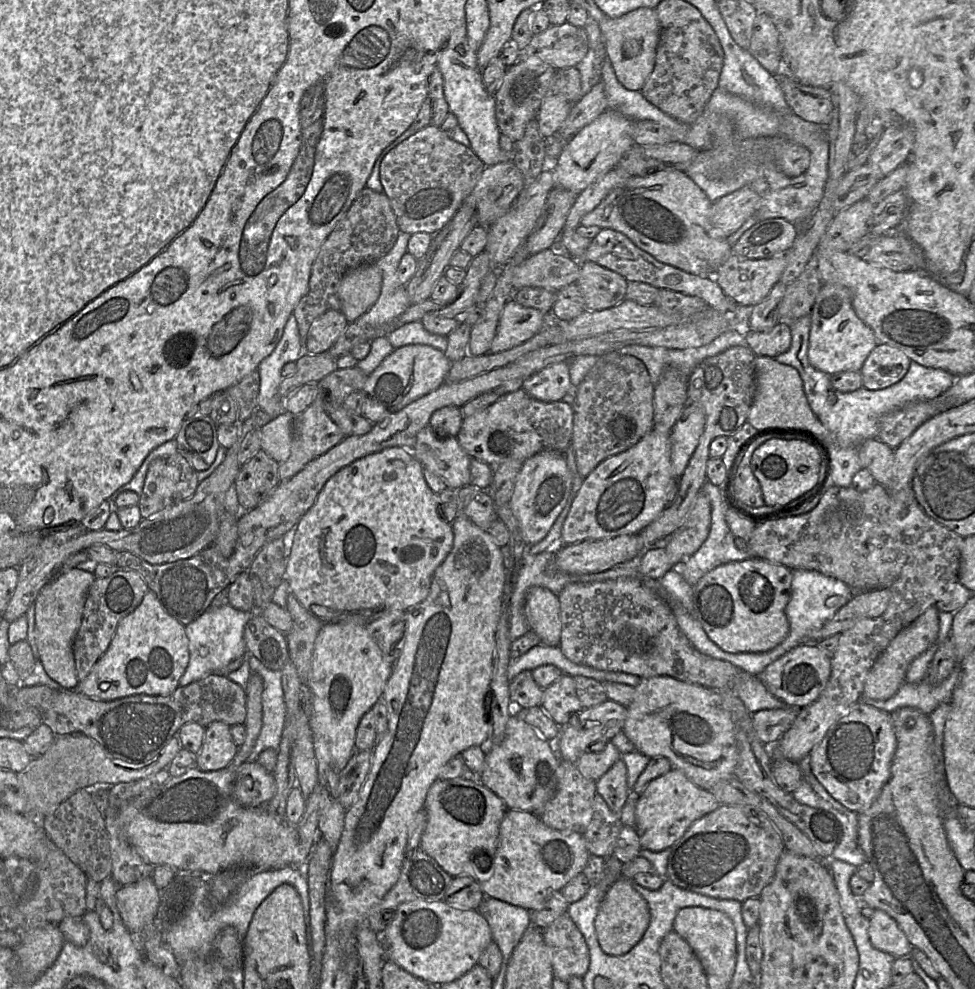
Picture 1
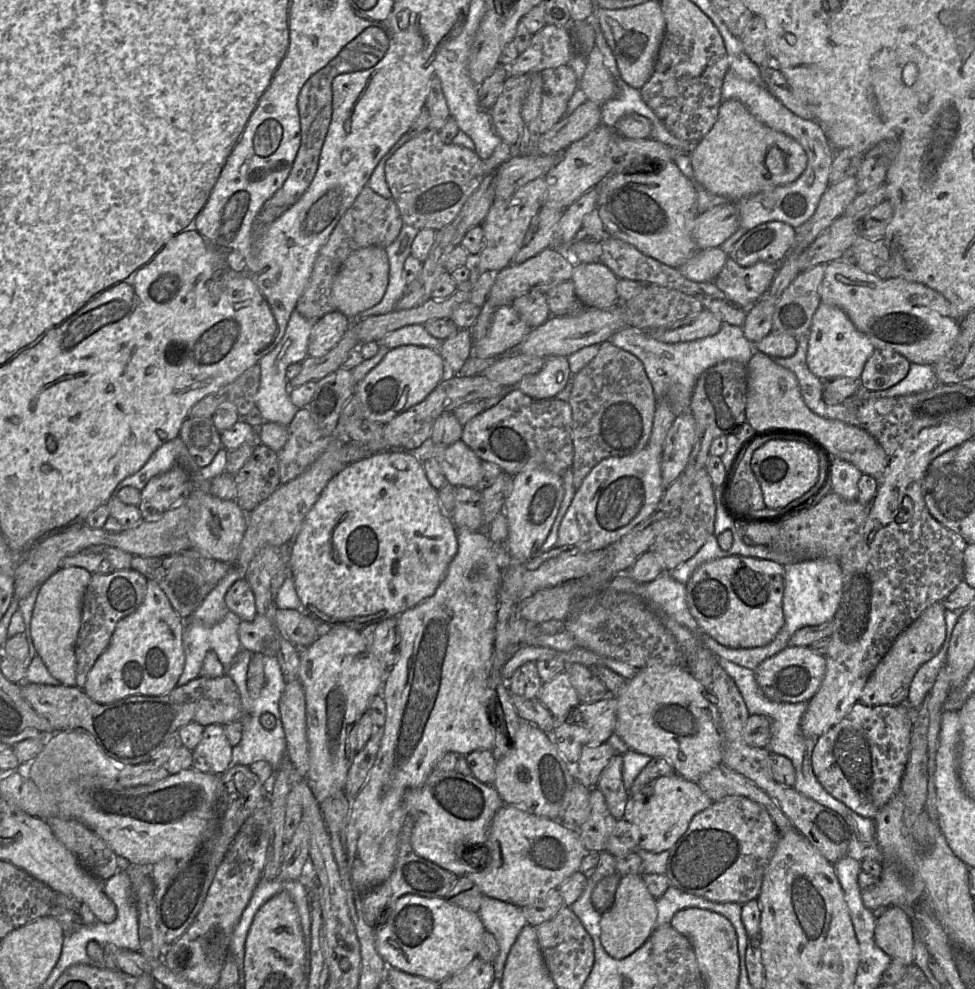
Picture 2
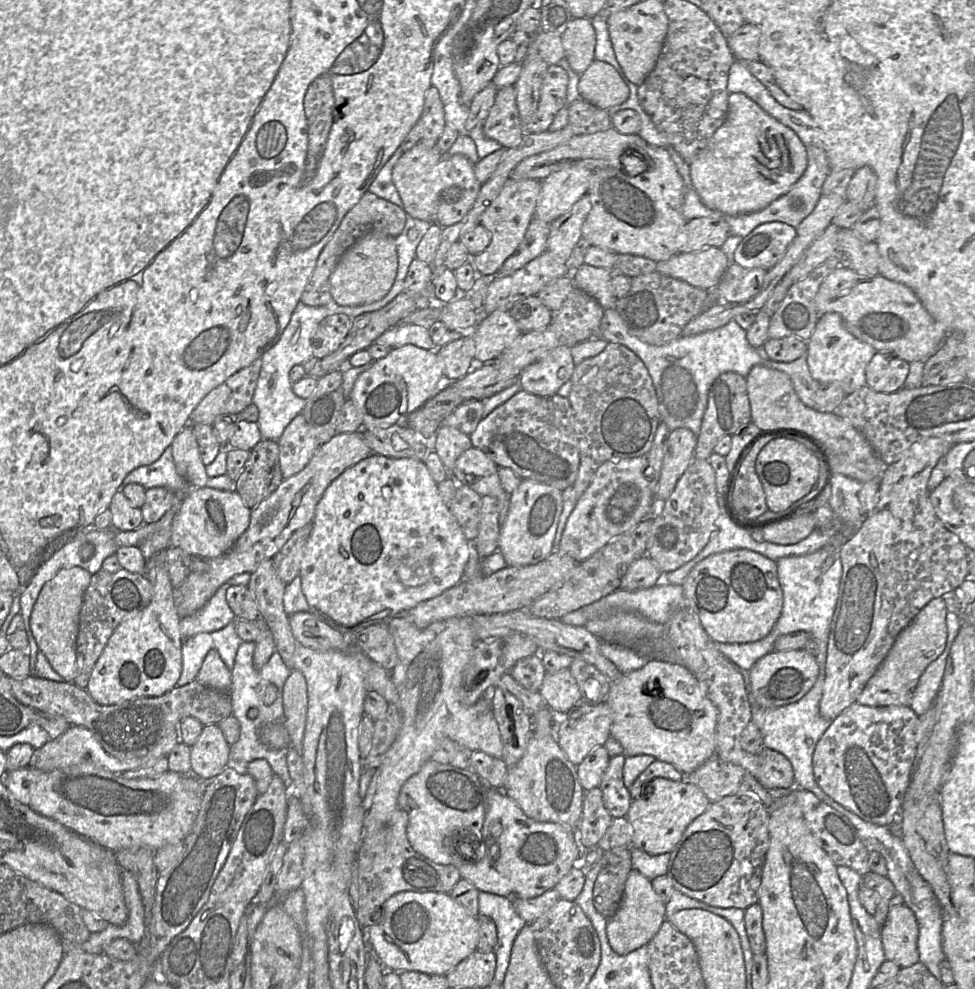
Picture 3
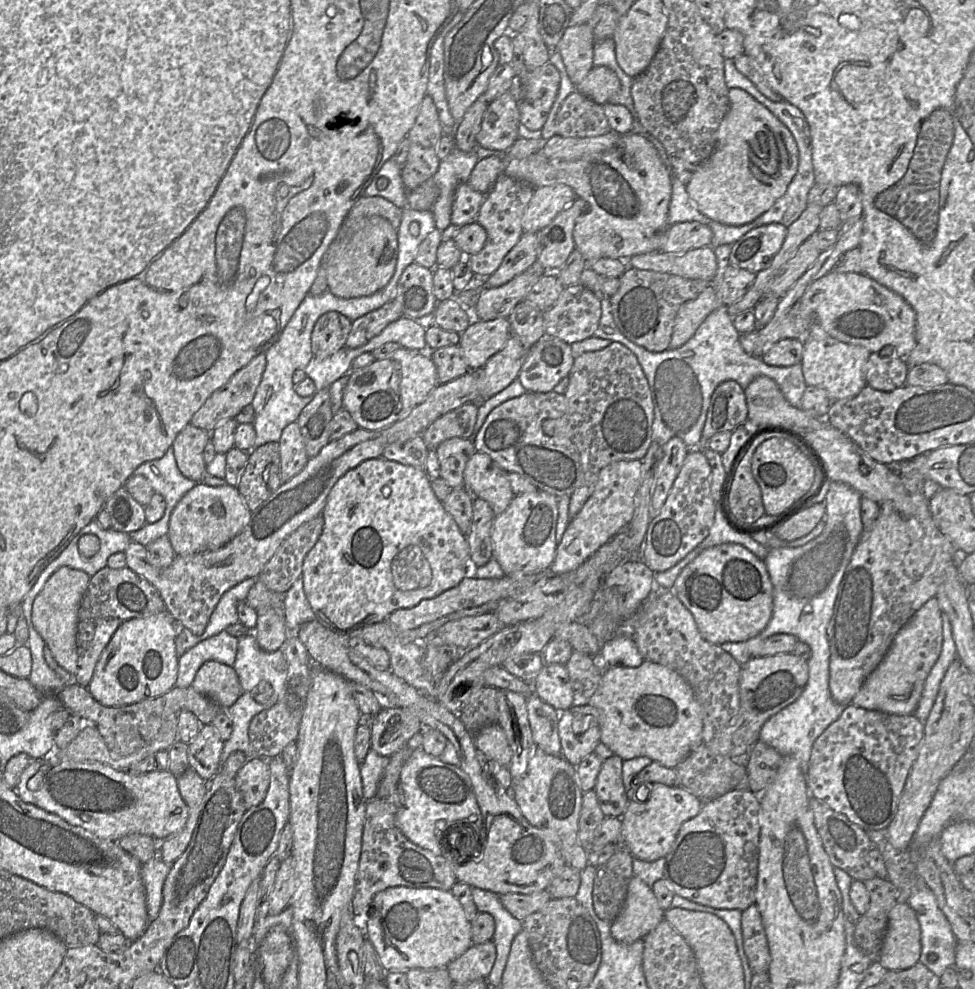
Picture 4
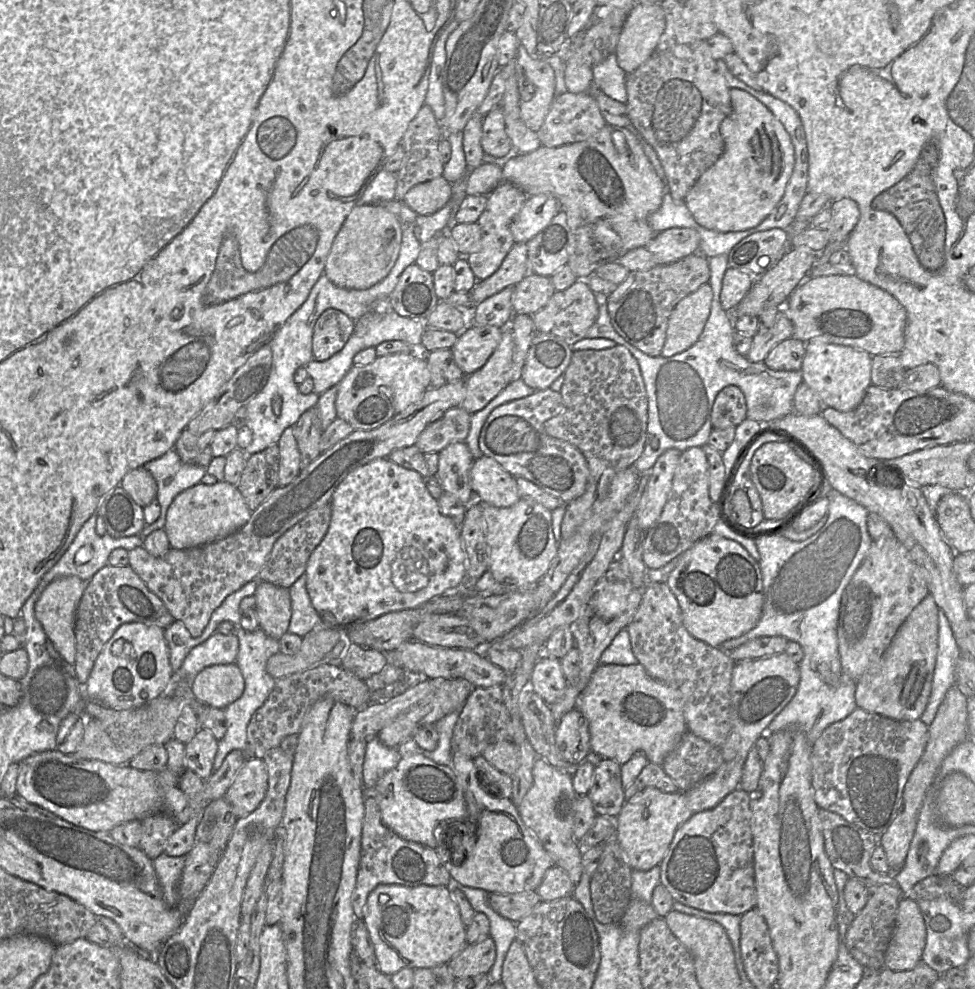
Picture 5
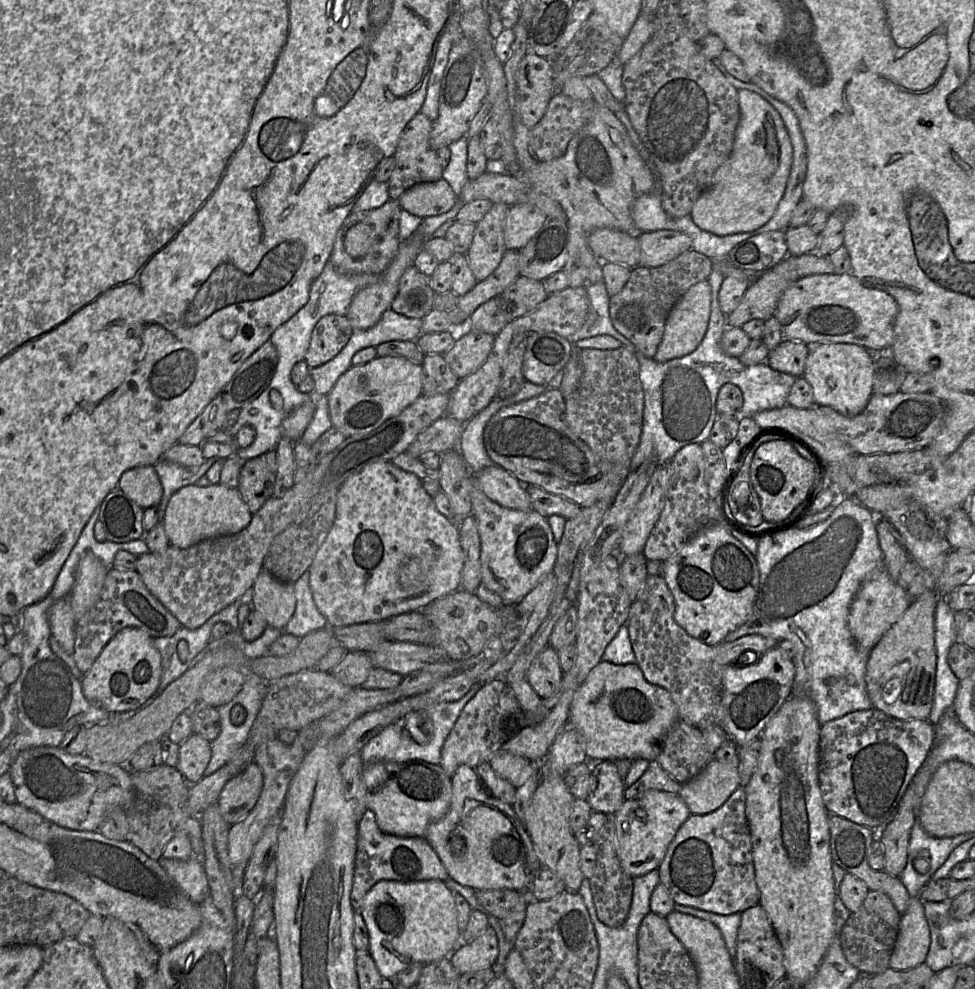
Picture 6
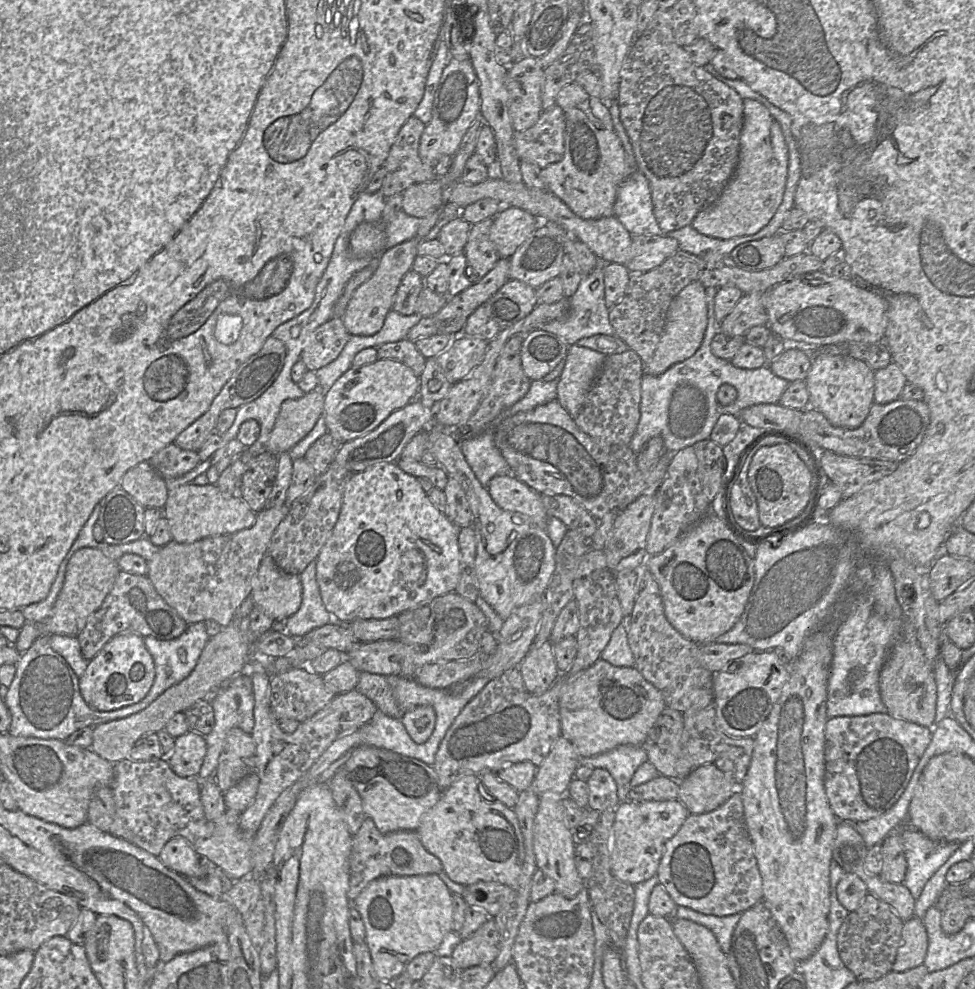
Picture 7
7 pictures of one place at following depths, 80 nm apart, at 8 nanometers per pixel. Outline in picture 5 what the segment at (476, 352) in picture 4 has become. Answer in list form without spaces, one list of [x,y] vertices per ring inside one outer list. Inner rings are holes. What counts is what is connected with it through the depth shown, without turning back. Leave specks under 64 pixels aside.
[[[469,323],[451,348],[457,366],[465,376],[479,370],[496,350],[502,337],[502,329],[491,325]]]

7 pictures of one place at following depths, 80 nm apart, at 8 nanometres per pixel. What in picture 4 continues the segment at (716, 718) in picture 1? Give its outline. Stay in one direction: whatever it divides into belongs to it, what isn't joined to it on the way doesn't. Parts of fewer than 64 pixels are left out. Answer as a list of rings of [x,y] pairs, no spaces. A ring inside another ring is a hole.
[[[644,660],[634,668],[606,667],[588,703],[600,714],[600,742],[623,761],[648,757],[675,768],[703,743],[702,710],[686,680],[674,670]]]

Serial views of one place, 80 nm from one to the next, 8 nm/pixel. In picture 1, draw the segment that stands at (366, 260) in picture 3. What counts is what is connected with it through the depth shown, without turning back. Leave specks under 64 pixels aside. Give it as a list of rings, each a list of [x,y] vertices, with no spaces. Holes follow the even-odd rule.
[[[367,264],[345,274],[338,288],[340,311],[348,323],[355,322],[379,299],[382,273],[376,264]]]

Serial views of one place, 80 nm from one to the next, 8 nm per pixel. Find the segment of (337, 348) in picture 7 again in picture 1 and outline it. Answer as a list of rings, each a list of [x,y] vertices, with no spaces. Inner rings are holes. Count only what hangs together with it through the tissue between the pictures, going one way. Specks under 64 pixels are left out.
[[[326,311],[313,321],[308,332],[305,352],[311,355],[328,352],[348,324],[341,311]]]

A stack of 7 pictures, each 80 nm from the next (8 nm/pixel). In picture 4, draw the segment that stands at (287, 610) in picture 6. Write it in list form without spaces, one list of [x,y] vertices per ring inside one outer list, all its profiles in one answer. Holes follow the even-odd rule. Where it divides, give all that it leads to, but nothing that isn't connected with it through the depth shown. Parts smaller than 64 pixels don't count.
[[[283,596],[283,606],[272,606],[270,604],[265,606],[259,606],[257,611],[257,623],[256,627],[254,629],[254,633],[256,636],[256,640],[260,648],[267,652],[274,652],[277,649],[283,648],[287,638],[291,635],[291,632],[288,630],[286,626],[286,620],[285,620],[285,612],[284,612],[284,596]]]

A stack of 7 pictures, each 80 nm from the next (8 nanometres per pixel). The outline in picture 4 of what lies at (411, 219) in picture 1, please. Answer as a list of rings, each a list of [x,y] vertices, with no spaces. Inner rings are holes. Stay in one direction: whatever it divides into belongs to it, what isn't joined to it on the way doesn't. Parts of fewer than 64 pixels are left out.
[[[467,182],[456,188],[451,208],[451,224],[465,226],[476,222],[486,194],[473,190]]]

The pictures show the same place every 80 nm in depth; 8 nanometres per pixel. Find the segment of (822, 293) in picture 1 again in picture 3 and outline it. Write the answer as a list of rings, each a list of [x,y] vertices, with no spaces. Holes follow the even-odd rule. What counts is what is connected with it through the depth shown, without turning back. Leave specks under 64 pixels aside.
[[[836,312],[822,314],[807,343],[807,364],[811,376],[820,383],[835,382],[848,394],[866,385],[865,369],[877,350],[851,334]]]

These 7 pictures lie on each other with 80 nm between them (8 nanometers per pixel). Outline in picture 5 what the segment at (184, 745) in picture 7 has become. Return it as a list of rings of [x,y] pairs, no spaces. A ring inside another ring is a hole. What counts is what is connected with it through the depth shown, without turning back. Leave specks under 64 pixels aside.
[[[200,728],[196,735],[185,744],[185,769],[192,770],[203,780],[213,771],[213,763],[218,749],[218,740],[212,732]]]

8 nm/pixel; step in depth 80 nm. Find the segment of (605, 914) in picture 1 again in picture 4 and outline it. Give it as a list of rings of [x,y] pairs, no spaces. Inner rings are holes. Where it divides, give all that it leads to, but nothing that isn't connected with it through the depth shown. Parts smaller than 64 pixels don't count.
[[[633,876],[623,907],[611,922],[611,935],[617,942],[626,945],[643,940],[664,920],[664,913],[652,888],[640,878]]]

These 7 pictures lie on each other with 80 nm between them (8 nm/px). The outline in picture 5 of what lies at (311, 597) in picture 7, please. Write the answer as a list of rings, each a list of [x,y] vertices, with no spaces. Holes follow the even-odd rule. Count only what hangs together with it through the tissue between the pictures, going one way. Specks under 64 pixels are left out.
[[[303,573],[289,588],[292,615],[288,632],[301,637],[320,625],[320,616],[312,605],[306,582],[307,576]]]

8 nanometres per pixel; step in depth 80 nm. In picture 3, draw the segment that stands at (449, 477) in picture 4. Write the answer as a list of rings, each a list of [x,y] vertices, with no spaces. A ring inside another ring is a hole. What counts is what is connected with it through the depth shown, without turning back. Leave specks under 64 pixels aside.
[[[441,425],[431,439],[431,449],[440,457],[450,477],[459,456],[471,447],[469,435],[451,426]]]

